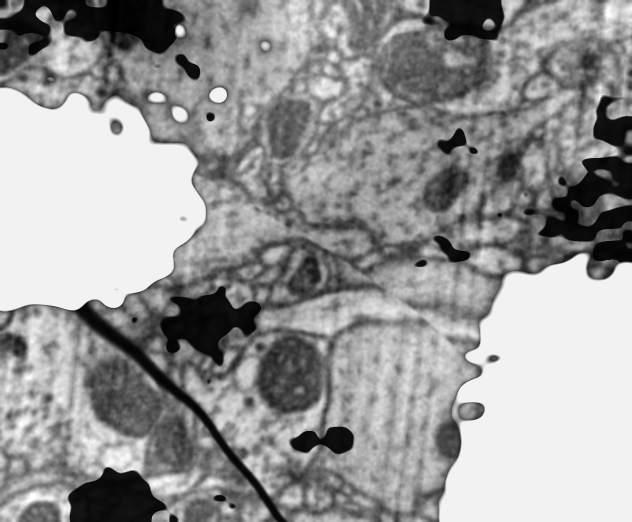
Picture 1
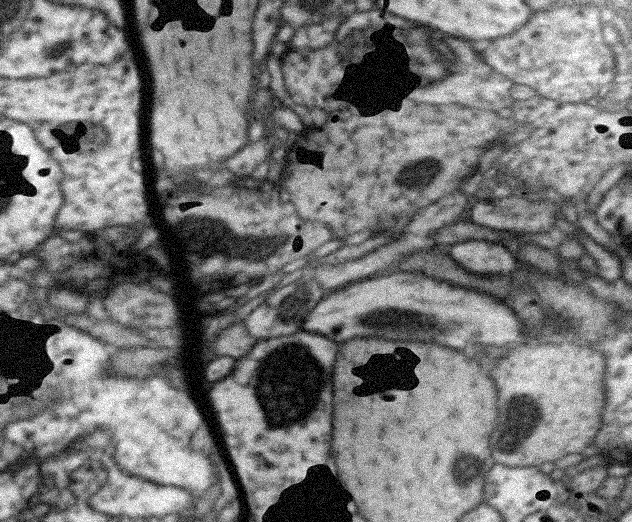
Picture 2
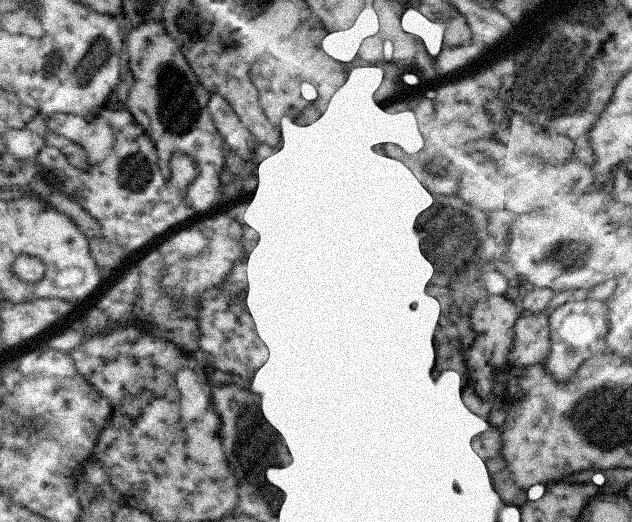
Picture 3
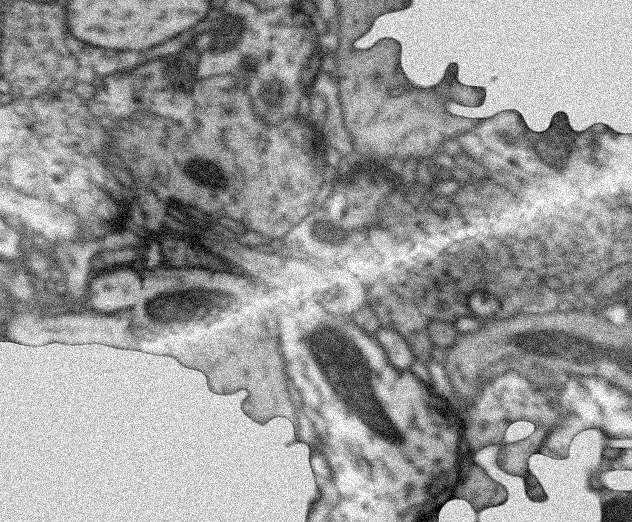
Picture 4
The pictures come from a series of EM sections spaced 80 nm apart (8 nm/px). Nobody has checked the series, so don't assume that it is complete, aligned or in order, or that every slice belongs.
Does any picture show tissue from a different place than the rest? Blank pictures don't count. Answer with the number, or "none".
3

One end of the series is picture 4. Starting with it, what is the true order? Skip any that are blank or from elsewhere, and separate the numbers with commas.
4, 2, 1

